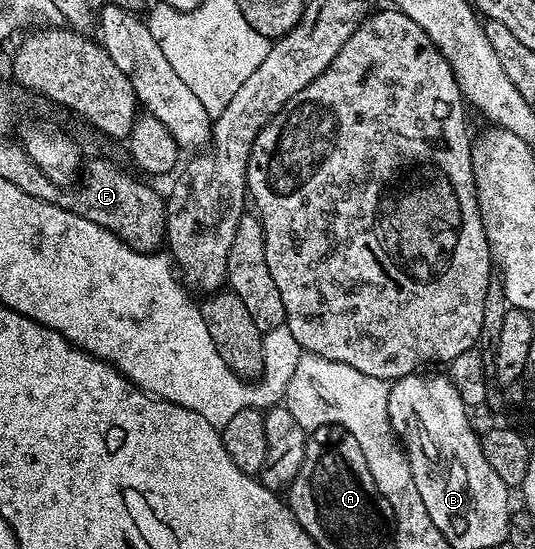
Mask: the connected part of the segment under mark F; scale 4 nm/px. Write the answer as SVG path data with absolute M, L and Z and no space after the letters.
M101 157L88 158L81 180L75 186L67 188L66 192L71 195L70 211L74 215L107 228L134 250L150 253L162 246L167 226L166 198L151 186L118 169L109 160Z

